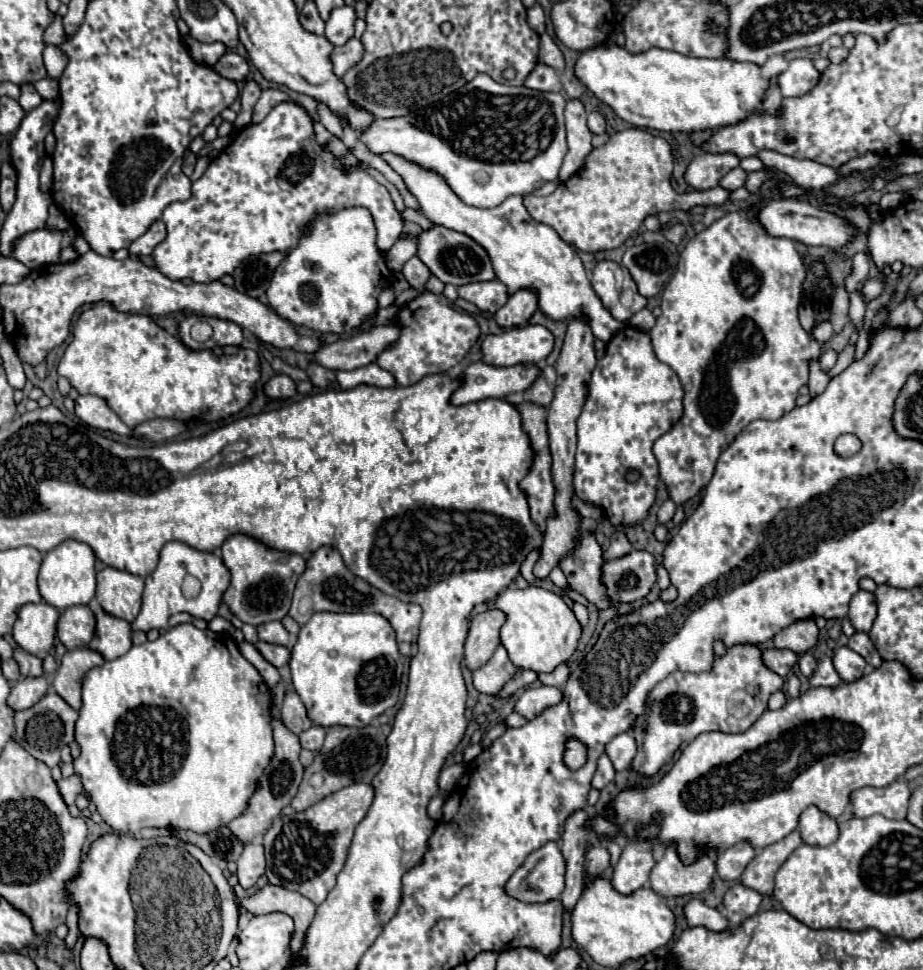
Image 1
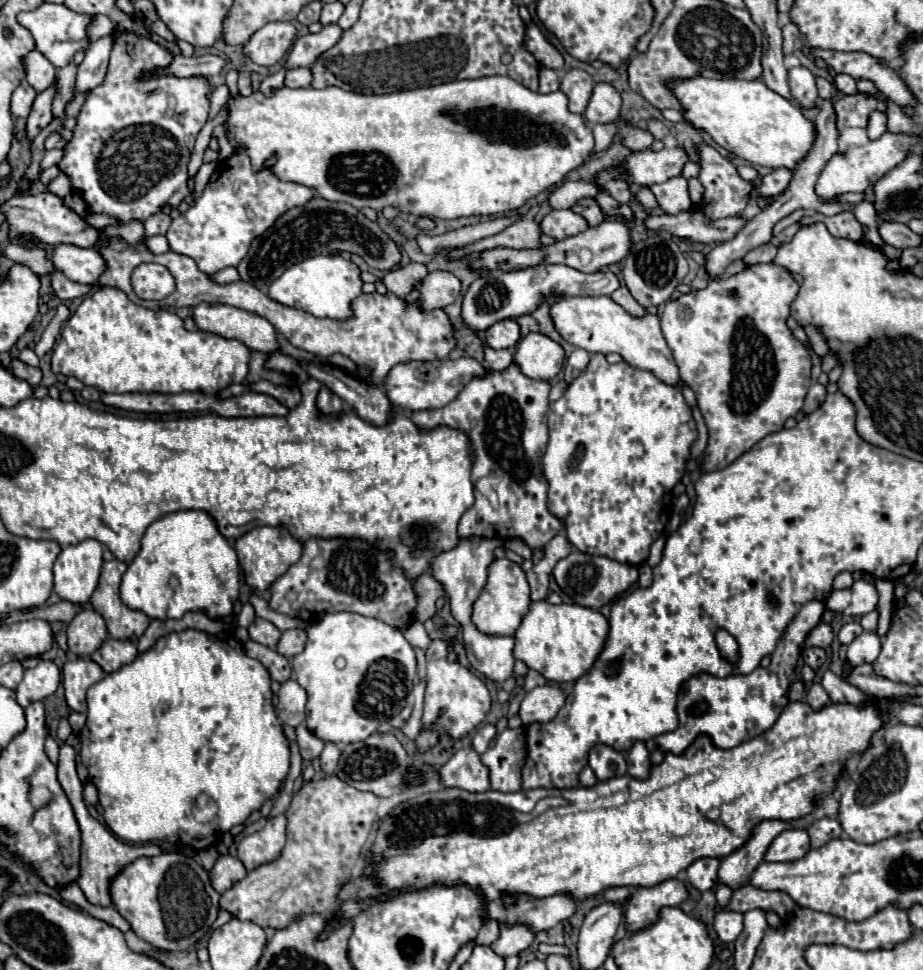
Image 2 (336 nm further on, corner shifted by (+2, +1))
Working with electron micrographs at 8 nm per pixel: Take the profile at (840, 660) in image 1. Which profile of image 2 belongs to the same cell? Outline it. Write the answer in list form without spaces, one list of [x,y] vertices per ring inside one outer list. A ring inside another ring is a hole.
[[[863,632],[849,644],[847,660],[853,666],[865,664],[865,662],[871,664],[879,656],[879,650],[881,650],[881,636],[877,632]]]

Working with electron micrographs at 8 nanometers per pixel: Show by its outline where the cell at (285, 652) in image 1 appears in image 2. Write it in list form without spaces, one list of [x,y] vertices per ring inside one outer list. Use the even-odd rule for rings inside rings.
[[[301,628],[285,630],[281,634],[279,644],[277,644],[277,652],[287,656],[287,658],[293,658],[295,654],[299,654],[305,648],[305,640],[307,640],[307,632],[305,630],[301,630]]]

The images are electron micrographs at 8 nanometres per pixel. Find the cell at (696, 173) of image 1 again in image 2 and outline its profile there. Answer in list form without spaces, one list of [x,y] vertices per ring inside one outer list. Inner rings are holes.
[[[675,176],[663,184],[653,184],[651,192],[655,194],[659,208],[665,214],[679,214],[693,208],[687,192],[687,180],[683,180],[683,176]]]

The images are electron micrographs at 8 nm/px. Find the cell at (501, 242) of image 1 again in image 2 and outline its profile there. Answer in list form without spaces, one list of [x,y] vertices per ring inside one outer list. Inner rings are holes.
[[[581,296],[581,298],[553,298],[551,300],[551,318],[559,334],[577,348],[585,348],[595,354],[617,352],[627,364],[639,370],[653,372],[661,382],[669,386],[683,386],[679,376],[679,368],[675,358],[661,334],[659,318],[653,314],[645,314],[641,318],[627,314],[619,304],[615,304],[609,296]]]

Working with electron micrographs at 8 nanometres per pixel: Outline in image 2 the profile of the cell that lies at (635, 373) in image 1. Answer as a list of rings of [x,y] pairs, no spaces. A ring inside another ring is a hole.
[[[593,354],[587,370],[577,380],[573,380],[569,384],[563,398],[549,404],[547,418],[549,418],[549,444],[543,454],[543,474],[549,484],[549,510],[563,522],[565,532],[567,532],[567,540],[579,552],[587,552],[593,556],[607,556],[611,560],[619,560],[619,562],[631,564],[631,566],[643,564],[649,556],[649,546],[661,536],[661,532],[669,520],[667,512],[671,512],[671,490],[683,478],[683,474],[687,470],[687,460],[691,456],[691,446],[697,438],[697,424],[693,420],[693,412],[687,406],[681,390],[663,384],[647,370],[631,368],[627,362],[609,364],[603,354]]]

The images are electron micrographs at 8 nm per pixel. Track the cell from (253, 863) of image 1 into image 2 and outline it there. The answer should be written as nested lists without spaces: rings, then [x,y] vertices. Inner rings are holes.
[[[227,854],[227,856],[219,856],[219,860],[215,862],[213,870],[209,872],[209,878],[211,878],[213,888],[215,888],[219,894],[223,894],[223,892],[225,892],[227,888],[231,888],[235,882],[243,880],[245,874],[247,874],[245,866],[243,866],[237,858],[233,858],[233,856]]]

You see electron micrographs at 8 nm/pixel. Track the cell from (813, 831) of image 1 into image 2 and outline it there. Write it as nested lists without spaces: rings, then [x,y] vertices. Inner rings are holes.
[[[791,828],[779,834],[767,848],[765,862],[793,862],[809,852],[809,836],[801,828]]]

